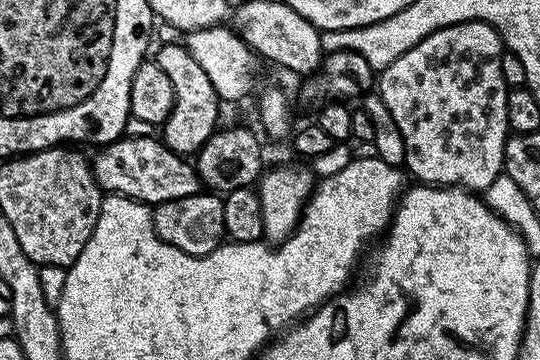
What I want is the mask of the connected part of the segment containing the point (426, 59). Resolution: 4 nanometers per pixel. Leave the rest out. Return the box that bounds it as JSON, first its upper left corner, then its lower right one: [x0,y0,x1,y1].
[379,20,511,194]

